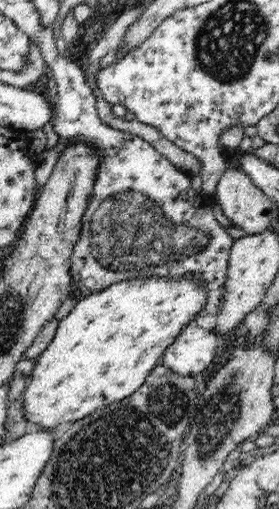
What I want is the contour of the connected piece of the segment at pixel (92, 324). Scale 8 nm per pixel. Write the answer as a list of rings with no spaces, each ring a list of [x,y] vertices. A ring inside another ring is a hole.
[[[143,277],[120,282],[81,299],[60,321],[48,348],[35,359],[31,379],[22,395],[26,423],[38,430],[53,431],[62,424],[80,421],[95,410],[130,396],[159,364],[180,331],[204,310],[204,304],[204,283],[196,279],[168,277]]]

